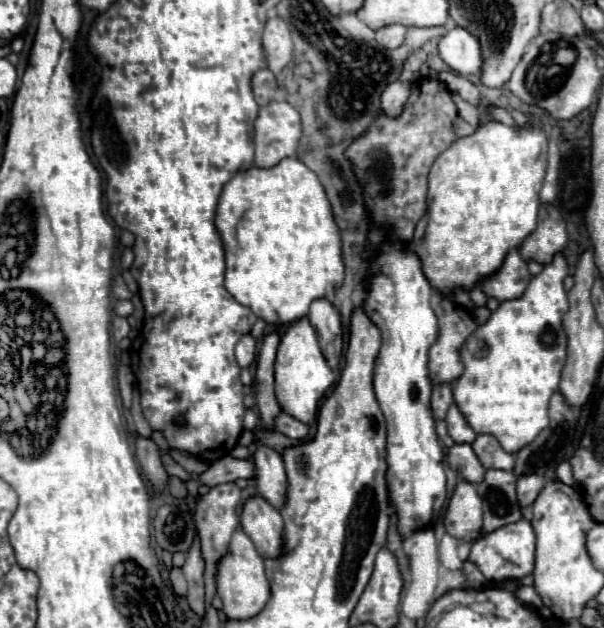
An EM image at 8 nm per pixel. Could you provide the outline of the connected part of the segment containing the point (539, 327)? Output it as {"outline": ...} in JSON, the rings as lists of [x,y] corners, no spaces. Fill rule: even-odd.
{"outline":[[[557,253],[539,275],[531,277],[521,297],[503,301],[491,313],[491,317],[481,327],[477,327],[477,331],[471,337],[467,337],[465,345],[461,347],[459,355],[465,371],[453,385],[455,403],[465,415],[467,423],[475,429],[475,433],[489,433],[497,437],[503,449],[507,449],[507,453],[517,453],[523,445],[531,443],[549,425],[547,407],[549,399],[559,389],[567,349],[567,337],[561,327],[561,319],[569,309],[567,293],[563,287],[567,273],[567,261],[561,253]]]}

